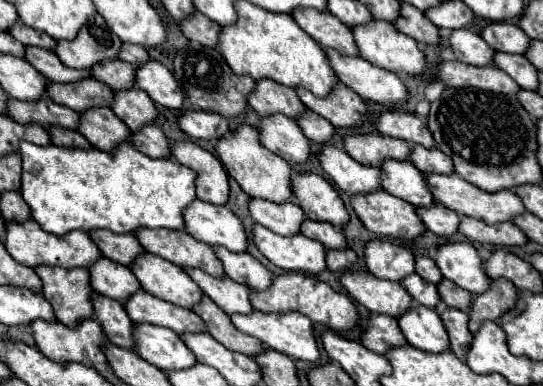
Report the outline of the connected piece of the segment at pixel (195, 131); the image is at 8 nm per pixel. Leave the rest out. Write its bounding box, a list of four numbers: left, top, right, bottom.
[178,109,230,139]

